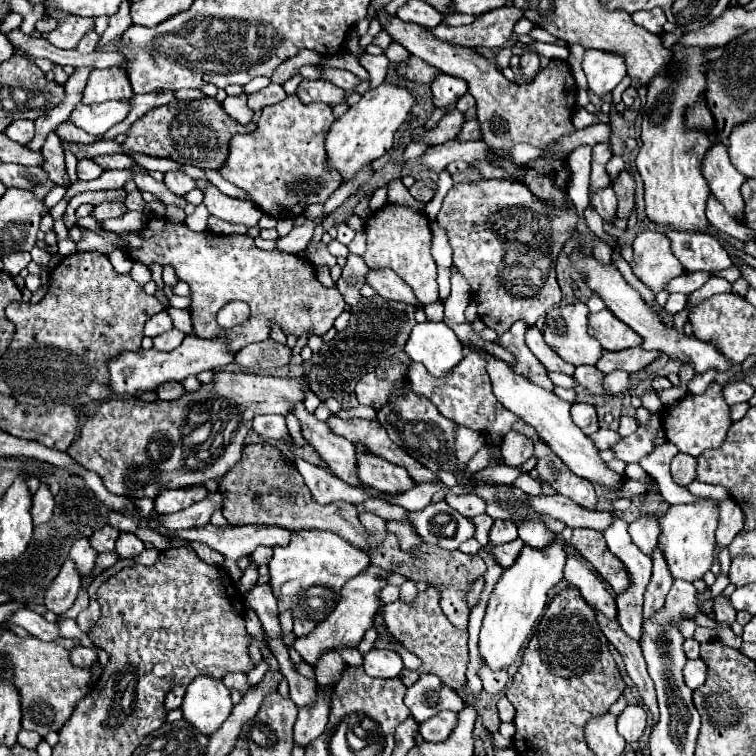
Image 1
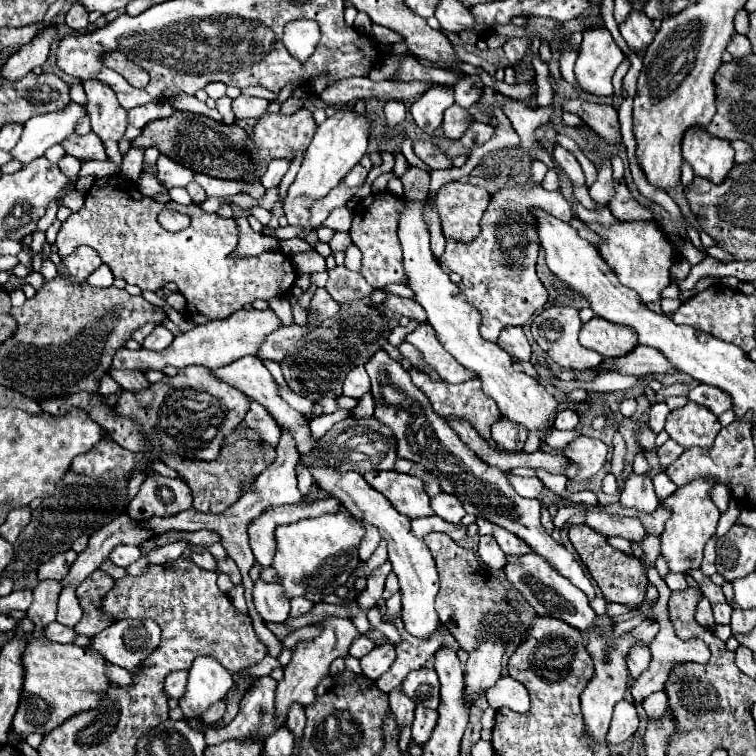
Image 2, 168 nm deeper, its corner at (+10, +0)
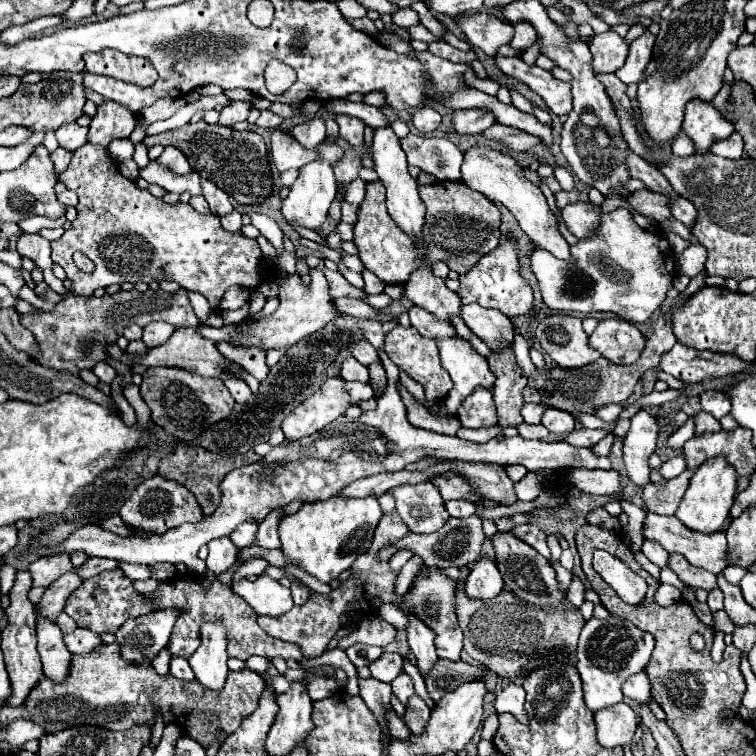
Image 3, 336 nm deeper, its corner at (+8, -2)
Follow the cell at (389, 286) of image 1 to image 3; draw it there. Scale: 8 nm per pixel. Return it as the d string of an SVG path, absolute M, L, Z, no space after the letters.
M411 306L409 310L411 326L425 338L447 338L455 336L455 328L449 322L441 322L435 316L431 316L427 310L419 306Z

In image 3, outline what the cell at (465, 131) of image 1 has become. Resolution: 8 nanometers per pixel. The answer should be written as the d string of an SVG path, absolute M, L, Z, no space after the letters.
M497 122L483 132L483 138L495 140L499 144L505 144L507 148L511 148L515 152L523 152L523 150L529 150L529 148L533 148L533 146L539 144L539 138L535 138L535 136L523 132L523 130L511 128L511 126L497 124Z

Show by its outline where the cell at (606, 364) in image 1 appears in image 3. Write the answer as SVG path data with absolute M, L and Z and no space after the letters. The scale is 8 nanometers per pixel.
M675 344L669 352L661 356L659 370L683 380L685 384L695 384L709 378L729 376L743 370L751 370L755 364L747 364L733 354L719 354L709 350L693 350L683 344Z

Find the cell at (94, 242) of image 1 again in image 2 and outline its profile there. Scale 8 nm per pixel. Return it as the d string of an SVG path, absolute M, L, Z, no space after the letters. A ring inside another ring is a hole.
M115 174L107 178L95 178L91 190L85 196L83 208L63 222L55 246L61 258L69 256L81 244L95 248L115 278L123 278L127 284L135 284L141 290L155 292L167 282L175 282L187 300L187 316L195 324L205 324L209 320L227 318L257 298L269 300L273 296L289 294L293 288L297 272L291 258L281 252L233 258L237 242L239 230L233 218L207 214L197 204L159 204L153 198L141 194L135 182ZM163 208L189 214L191 224L181 232L167 232L157 222L157 216Z

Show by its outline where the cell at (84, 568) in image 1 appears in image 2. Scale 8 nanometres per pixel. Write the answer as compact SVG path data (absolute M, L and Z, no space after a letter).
M67 550L67 552L61 552L61 554L55 554L53 558L49 558L47 562L39 564L37 568L37 580L61 580L69 566L73 564L73 560L77 558L77 552L75 550Z

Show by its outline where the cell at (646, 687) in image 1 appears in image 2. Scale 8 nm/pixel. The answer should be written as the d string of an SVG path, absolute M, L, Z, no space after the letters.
M531 552L531 554L523 554L523 556L509 556L503 570L505 570L509 584L513 584L519 590L519 594L533 606L533 610L539 616L559 618L577 630L589 630L589 626L597 624L597 616L593 614L593 610L589 606L589 598L579 588L569 584L569 580L563 578L539 554Z

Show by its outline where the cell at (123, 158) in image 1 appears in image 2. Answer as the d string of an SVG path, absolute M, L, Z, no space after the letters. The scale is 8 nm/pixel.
M89 132L85 136L79 136L79 134L69 134L69 138L65 138L63 142L63 148L67 154L83 160L83 158L91 158L91 160L107 160L107 154L105 154L105 146L101 146L101 140L97 138L97 134Z

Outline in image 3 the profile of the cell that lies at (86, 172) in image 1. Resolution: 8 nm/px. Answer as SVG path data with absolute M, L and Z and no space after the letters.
M57 148L57 150L51 154L51 160L53 160L53 164L55 164L55 172L57 172L57 174L63 172L63 168L69 166L71 156L73 156L73 154L71 154L69 150L65 150L65 148Z

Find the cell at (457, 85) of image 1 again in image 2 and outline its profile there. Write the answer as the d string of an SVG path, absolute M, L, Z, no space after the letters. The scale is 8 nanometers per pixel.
M435 86L411 104L411 116L423 132L433 134L443 122L443 112L453 102L455 100L453 100L453 88L451 86Z

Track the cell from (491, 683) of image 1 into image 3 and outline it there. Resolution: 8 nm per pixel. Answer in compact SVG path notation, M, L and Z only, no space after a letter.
M509 684L501 694L495 698L495 710L497 714L509 712L519 722L527 724L527 710L525 710L525 690L521 684Z

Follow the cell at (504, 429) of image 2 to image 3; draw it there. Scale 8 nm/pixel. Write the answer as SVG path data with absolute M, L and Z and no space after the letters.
M513 350L493 352L489 358L489 368L495 372L497 382L493 388L493 398L497 406L499 426L519 426L523 424L523 388L527 386L527 376L517 366Z

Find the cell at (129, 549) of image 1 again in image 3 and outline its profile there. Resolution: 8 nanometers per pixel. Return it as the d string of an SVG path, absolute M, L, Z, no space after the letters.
M87 558L87 562L79 568L79 576L83 578L93 578L101 572L107 570L117 570L119 562L117 560L109 560L109 558Z

